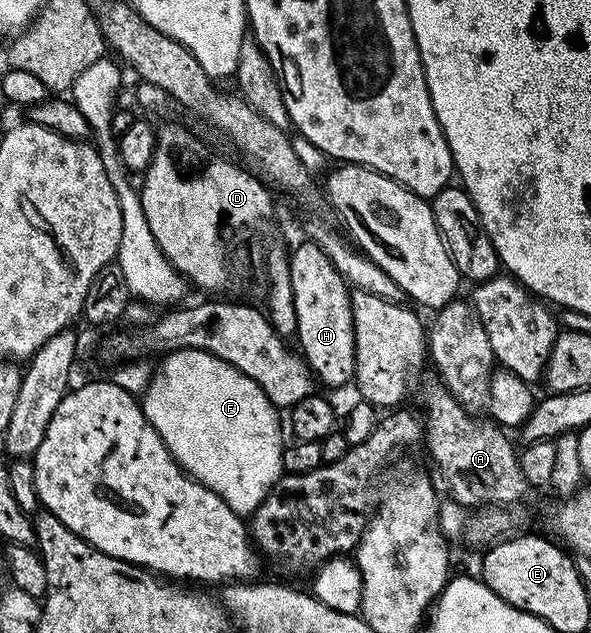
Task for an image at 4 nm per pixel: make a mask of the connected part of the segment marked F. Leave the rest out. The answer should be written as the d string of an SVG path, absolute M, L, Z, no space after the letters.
M180 348L177 352L168 353L162 360L165 361L150 375L149 384L139 400L147 422L151 422L159 438L163 438L167 450L185 475L219 494L219 498L223 498L223 502L227 502L227 506L231 506L238 516L252 517L283 475L283 420L277 417L280 416L278 409L273 407L267 394L263 394L263 390L259 390L259 386L247 378L247 374L235 370L235 366L223 362L223 358L215 354Z

